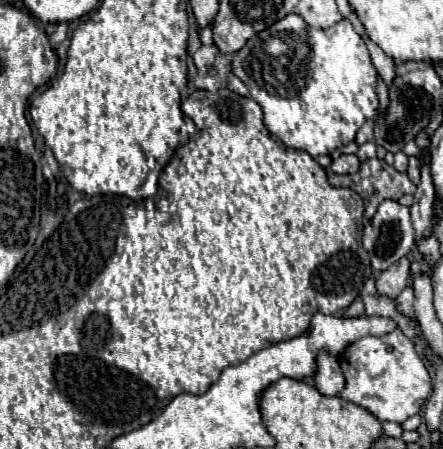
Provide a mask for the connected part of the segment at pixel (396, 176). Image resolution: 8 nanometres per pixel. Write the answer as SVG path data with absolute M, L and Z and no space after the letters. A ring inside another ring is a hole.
M371 158L361 164L361 170L347 176L329 174L329 182L333 186L347 186L355 190L365 202L365 218L371 220L377 206L385 198L398 200L405 194L413 195L416 185L412 183L406 172L399 172L393 166L387 166L385 160Z

